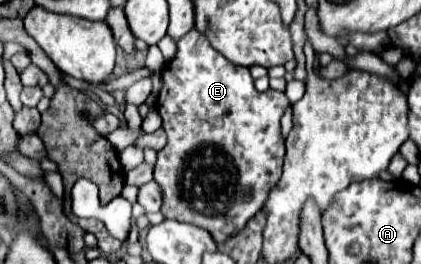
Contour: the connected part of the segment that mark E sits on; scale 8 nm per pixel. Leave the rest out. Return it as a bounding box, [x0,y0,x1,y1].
[153,30,289,242]

